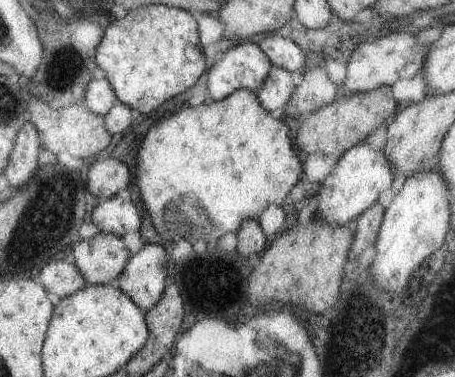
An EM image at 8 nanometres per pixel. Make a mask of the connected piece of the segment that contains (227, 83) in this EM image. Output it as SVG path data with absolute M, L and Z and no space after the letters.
M238 43L221 53L207 69L207 100L218 101L233 90L256 91L271 69L270 62L255 43Z

